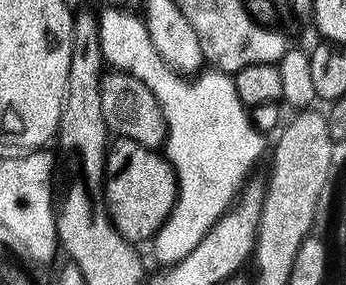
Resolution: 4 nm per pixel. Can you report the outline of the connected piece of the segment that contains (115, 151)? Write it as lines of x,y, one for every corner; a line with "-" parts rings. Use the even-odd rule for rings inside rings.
116,136
107,150
107,162
103,168
103,198
107,200
107,214
110,215
115,230
125,240
132,243
150,242
156,231
167,221
173,211
179,194
179,184
175,178
175,169
162,152
142,146
133,139

